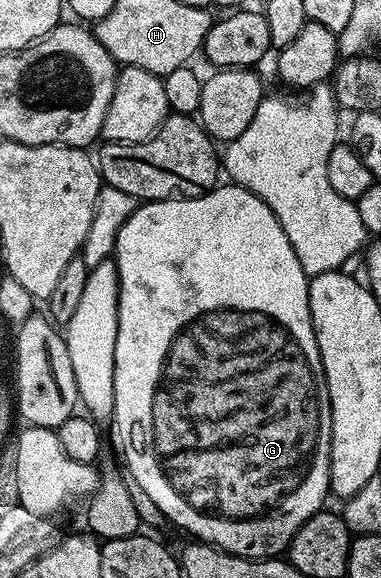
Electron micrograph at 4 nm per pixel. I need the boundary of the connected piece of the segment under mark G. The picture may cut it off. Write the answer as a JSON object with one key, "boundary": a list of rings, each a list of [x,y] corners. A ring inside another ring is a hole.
{"boundary":[[[223,183],[223,184],[220,184],[220,185],[219,185],[219,186],[218,186],[218,187],[216,187],[216,188],[214,188],[214,189],[212,189],[212,190],[211,190],[211,192],[209,192],[209,193],[203,193],[203,194],[202,194],[202,195],[201,195],[201,196],[199,196],[199,197],[185,197],[185,198],[182,198],[182,199],[168,199],[168,200],[166,200],[166,201],[148,201],[148,202],[146,202],[146,203],[143,203],[143,204],[140,204],[140,205],[139,205],[139,206],[138,206],[138,208],[137,208],[137,209],[136,209],[136,210],[135,210],[135,212],[133,212],[133,213],[132,213],[132,214],[131,214],[131,215],[129,215],[129,217],[128,217],[128,219],[127,219],[127,221],[126,221],[126,222],[125,222],[125,223],[124,223],[124,225],[123,225],[123,226],[122,226],[122,227],[121,227],[121,228],[120,228],[120,229],[119,229],[119,233],[118,233],[118,234],[117,234],[117,236],[116,236],[116,243],[115,243],[115,249],[114,249],[114,252],[113,252],[113,260],[114,260],[114,263],[115,263],[115,267],[116,267],[116,269],[118,269],[118,270],[119,270],[119,322],[118,322],[118,323],[117,323],[117,343],[116,343],[116,344],[115,344],[115,378],[114,378],[114,379],[113,379],[113,387],[114,387],[114,388],[115,388],[115,416],[114,416],[114,418],[113,418],[113,426],[114,426],[114,425],[115,425],[115,433],[116,433],[116,435],[117,435],[117,436],[119,436],[119,445],[120,445],[120,447],[121,447],[121,448],[123,448],[123,457],[124,457],[124,459],[125,459],[125,460],[127,460],[127,468],[125,468],[125,469],[126,469],[126,472],[127,472],[127,473],[128,473],[128,474],[130,474],[130,475],[131,475],[131,476],[132,476],[132,477],[133,477],[133,479],[137,479],[137,482],[139,482],[139,483],[141,483],[141,488],[142,488],[142,490],[143,490],[143,491],[145,491],[145,495],[149,495],[149,498],[150,498],[150,499],[153,499],[153,503],[155,503],[155,504],[156,504],[156,505],[157,505],[157,507],[158,507],[158,508],[159,508],[159,509],[160,509],[160,510],[161,510],[161,512],[163,512],[163,515],[164,515],[164,516],[165,516],[165,518],[166,518],[166,520],[167,520],[167,521],[168,521],[168,522],[170,522],[170,524],[171,524],[171,525],[172,525],[172,523],[173,523],[173,524],[175,524],[175,525],[176,525],[176,527],[177,527],[177,528],[179,528],[179,529],[184,529],[184,531],[185,531],[185,532],[187,532],[187,533],[192,533],[192,535],[193,535],[193,536],[195,536],[195,537],[192,537],[192,538],[194,538],[194,540],[195,540],[195,541],[196,541],[196,542],[199,542],[199,543],[202,543],[202,544],[204,544],[204,545],[214,545],[214,546],[215,546],[215,548],[216,548],[216,549],[224,549],[224,551],[225,551],[225,552],[226,552],[226,553],[236,553],[236,554],[237,554],[237,556],[238,556],[238,557],[249,557],[249,558],[252,558],[252,559],[275,559],[275,558],[278,558],[278,557],[279,557],[279,556],[280,556],[280,554],[282,554],[282,553],[279,553],[279,552],[281,552],[281,551],[282,551],[282,549],[283,549],[283,552],[284,552],[284,550],[286,550],[286,549],[287,549],[287,548],[288,548],[288,546],[290,546],[290,544],[291,544],[291,541],[292,541],[292,540],[293,540],[293,538],[294,538],[294,537],[295,537],[295,536],[296,536],[296,535],[297,535],[297,531],[298,531],[298,530],[299,530],[299,529],[300,529],[300,527],[301,527],[301,526],[302,526],[302,525],[303,525],[303,524],[305,524],[305,523],[306,523],[306,521],[308,521],[308,520],[309,520],[309,518],[310,518],[310,517],[311,517],[311,516],[312,516],[312,515],[313,515],[313,514],[314,514],[314,513],[317,513],[317,512],[320,512],[320,510],[322,510],[322,509],[323,509],[323,508],[324,508],[324,505],[323,505],[323,500],[325,500],[325,499],[326,499],[326,497],[329,497],[329,490],[330,490],[330,487],[331,487],[331,480],[330,480],[330,479],[329,479],[329,455],[330,455],[330,454],[331,454],[331,396],[330,396],[330,395],[329,395],[329,387],[328,387],[328,386],[327,386],[327,380],[326,380],[326,379],[325,379],[325,371],[324,371],[324,370],[323,370],[323,364],[322,364],[322,363],[321,363],[321,355],[320,355],[320,354],[319,354],[319,348],[318,348],[318,347],[317,347],[317,339],[316,339],[316,338],[315,338],[315,328],[314,328],[314,327],[313,327],[313,323],[312,323],[312,322],[311,322],[311,308],[310,308],[310,307],[309,307],[309,291],[308,291],[308,290],[307,290],[307,287],[308,287],[308,284],[309,284],[309,278],[308,278],[308,275],[307,275],[307,272],[306,272],[306,271],[304,271],[304,270],[303,270],[303,268],[302,268],[302,267],[301,267],[301,263],[300,263],[300,262],[299,262],[299,260],[298,260],[298,259],[297,259],[297,255],[296,255],[296,254],[295,254],[295,252],[294,252],[294,251],[293,251],[293,247],[292,247],[292,246],[291,246],[291,244],[290,244],[290,243],[289,243],[289,235],[285,235],[285,231],[284,231],[284,230],[283,230],[283,228],[282,228],[282,227],[281,227],[281,223],[280,223],[280,222],[279,222],[279,220],[278,220],[278,219],[277,219],[277,215],[273,215],[273,211],[272,211],[272,210],[271,210],[271,208],[269,208],[269,207],[268,207],[268,206],[267,206],[267,205],[266,205],[266,204],[265,204],[265,203],[264,203],[264,202],[263,202],[263,200],[262,200],[262,199],[261,199],[261,198],[259,198],[259,197],[258,197],[258,195],[257,195],[257,194],[255,194],[255,193],[251,193],[251,192],[249,192],[249,191],[248,191],[248,189],[246,189],[246,188],[245,188],[245,187],[241,187],[241,186],[240,186],[240,185],[236,185],[236,184],[234,184],[234,183]]]}

